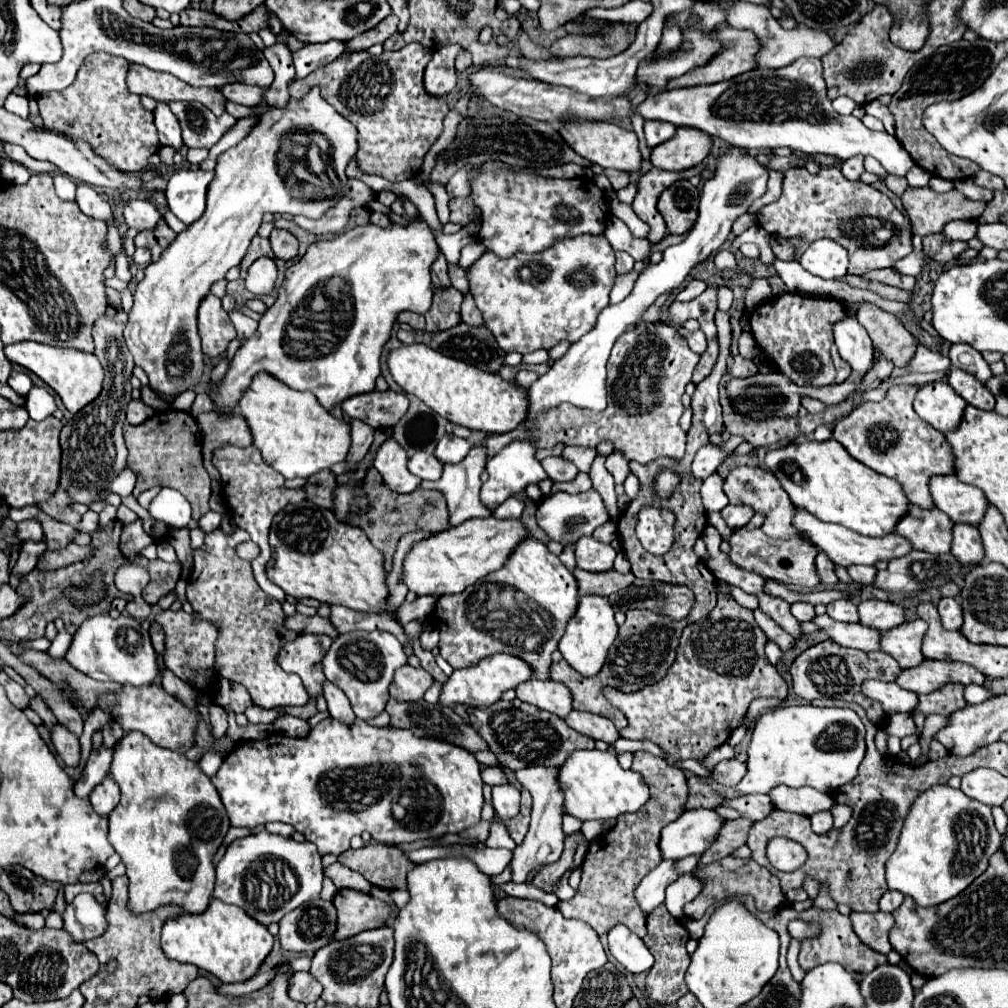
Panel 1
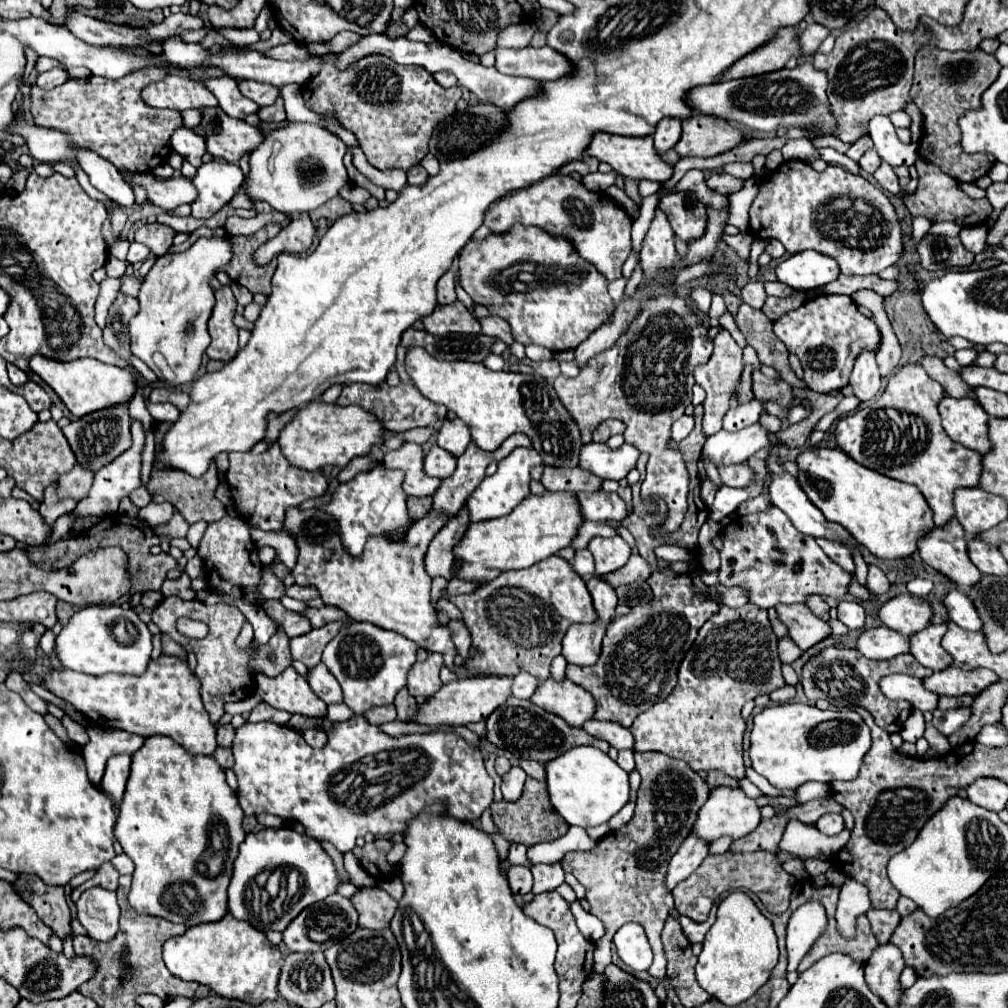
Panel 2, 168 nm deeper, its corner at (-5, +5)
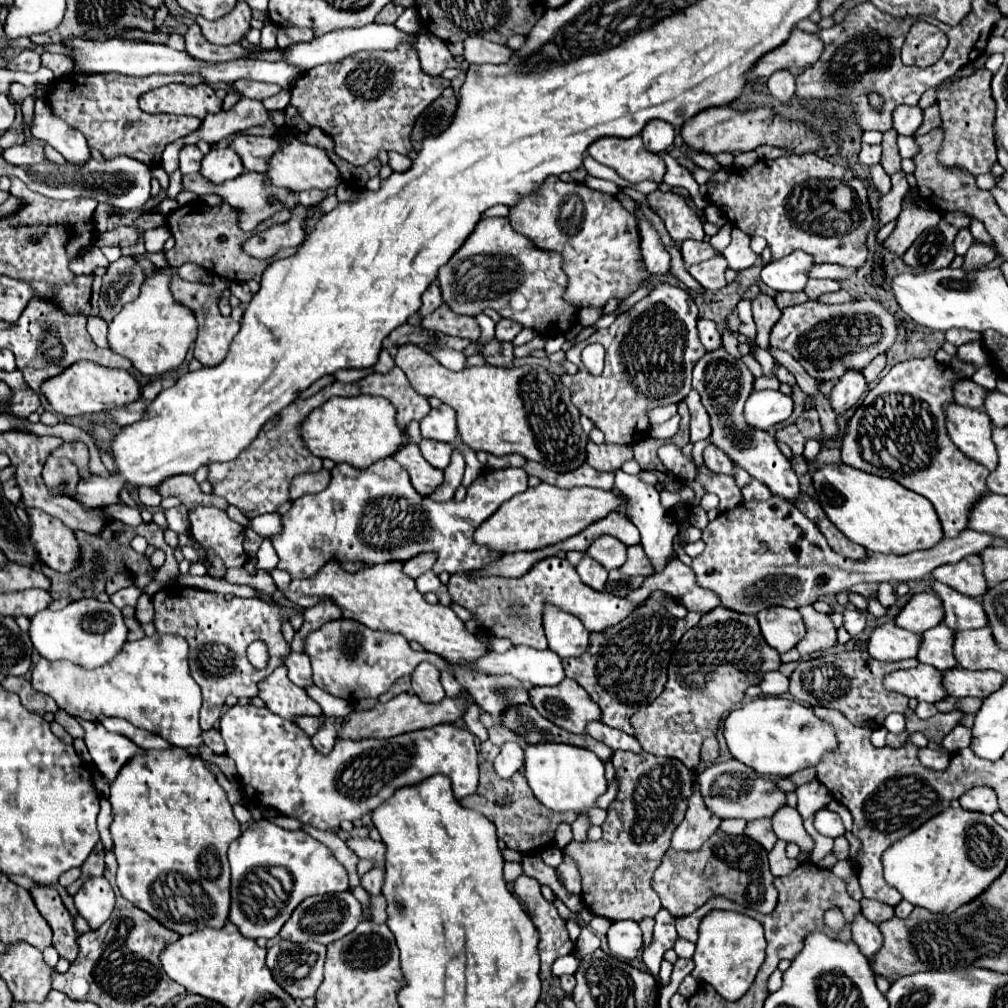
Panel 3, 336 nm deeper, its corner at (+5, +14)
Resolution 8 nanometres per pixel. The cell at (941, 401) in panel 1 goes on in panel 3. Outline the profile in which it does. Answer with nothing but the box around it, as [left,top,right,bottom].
[946,403,998,471]

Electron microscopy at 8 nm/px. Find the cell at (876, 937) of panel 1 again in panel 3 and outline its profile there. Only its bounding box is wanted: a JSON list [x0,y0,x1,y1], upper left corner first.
[860,899,894,925]

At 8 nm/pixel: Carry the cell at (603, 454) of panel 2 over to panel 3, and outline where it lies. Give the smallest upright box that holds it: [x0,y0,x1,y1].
[586,441,632,471]

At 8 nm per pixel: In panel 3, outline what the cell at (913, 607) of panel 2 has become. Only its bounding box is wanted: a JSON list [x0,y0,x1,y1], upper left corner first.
[896,593,942,633]

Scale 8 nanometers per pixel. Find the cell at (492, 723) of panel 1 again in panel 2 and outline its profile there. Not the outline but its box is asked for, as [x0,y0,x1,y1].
[486,696,608,764]

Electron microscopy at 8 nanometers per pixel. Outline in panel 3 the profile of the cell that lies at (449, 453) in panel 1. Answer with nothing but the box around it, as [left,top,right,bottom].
[420,405,456,443]

